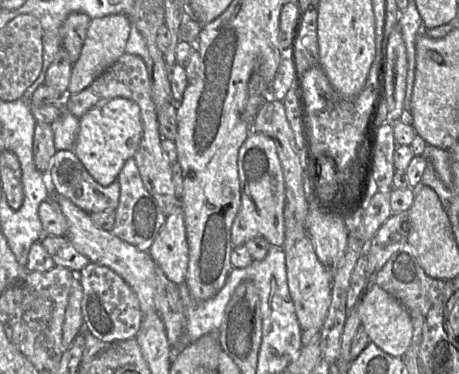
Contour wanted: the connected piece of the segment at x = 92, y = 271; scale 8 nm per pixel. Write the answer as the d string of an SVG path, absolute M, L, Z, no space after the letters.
M89 262L78 274L82 288L84 326L95 338L116 343L135 339L142 320L139 300L131 287L117 273L106 266Z

